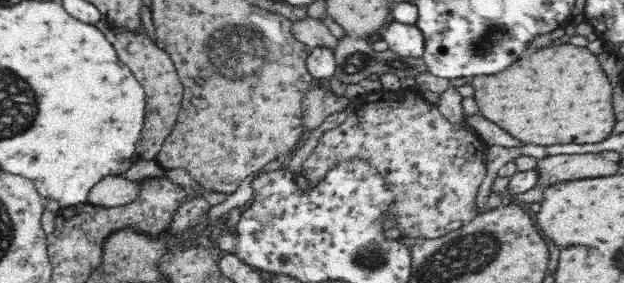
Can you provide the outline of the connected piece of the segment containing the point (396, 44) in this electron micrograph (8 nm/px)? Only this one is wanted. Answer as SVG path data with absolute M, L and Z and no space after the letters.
M394 21L379 38L387 42L392 52L414 58L423 56L424 35L415 24L400 24Z

